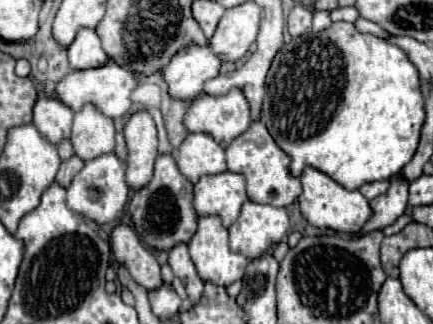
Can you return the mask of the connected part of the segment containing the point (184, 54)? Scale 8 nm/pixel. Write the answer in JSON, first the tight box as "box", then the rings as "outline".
{"box":[162,45,222,101],"outline":[[[190,45],[180,49],[172,61],[162,69],[168,93],[172,99],[192,101],[202,93],[202,85],[216,77],[222,61],[208,49],[208,45]]]}

